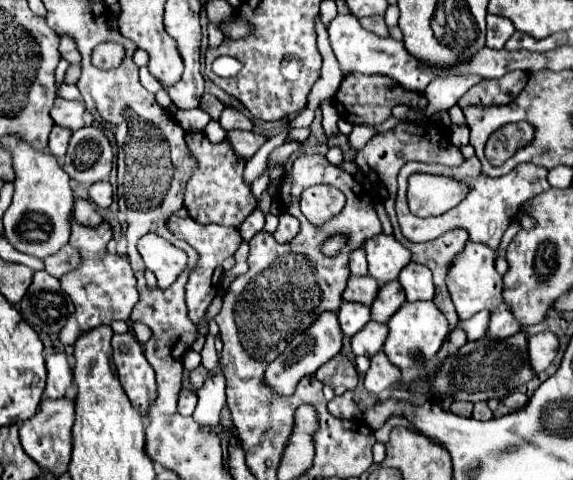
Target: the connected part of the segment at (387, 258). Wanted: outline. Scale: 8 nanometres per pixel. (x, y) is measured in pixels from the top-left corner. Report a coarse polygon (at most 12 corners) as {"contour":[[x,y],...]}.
{"contour":[[393,235],[363,249],[379,285],[395,281],[411,251]]}

